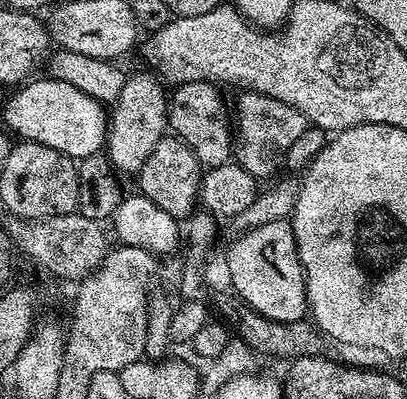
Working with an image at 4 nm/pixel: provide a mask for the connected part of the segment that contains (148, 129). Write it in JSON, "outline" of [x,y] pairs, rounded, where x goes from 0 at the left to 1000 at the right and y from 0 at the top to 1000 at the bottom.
{"outline":[[[386,183],[327,185],[312,193],[305,231],[278,256],[265,286],[256,383],[292,439],[334,441],[354,421],[354,401],[373,391],[373,371],[410,343],[413,226]]]}

